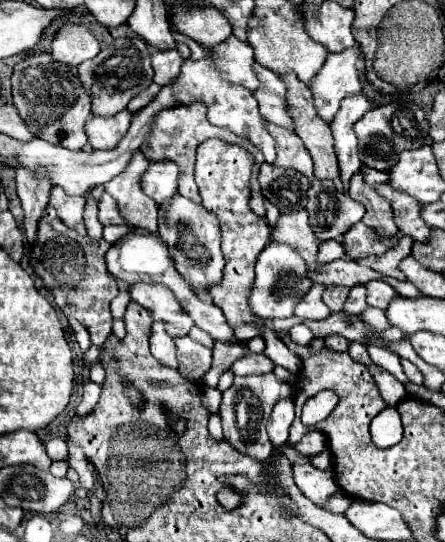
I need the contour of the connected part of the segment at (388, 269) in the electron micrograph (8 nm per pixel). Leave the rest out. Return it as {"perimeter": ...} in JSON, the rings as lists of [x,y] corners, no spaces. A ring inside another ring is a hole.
{"perimeter":[[[399,235],[399,243],[395,247],[391,247],[385,255],[369,255],[369,257],[357,261],[357,263],[371,267],[385,277],[395,277],[399,281],[405,281],[405,275],[399,271],[399,263],[405,255],[411,253],[411,247],[413,247],[413,239]]]}

